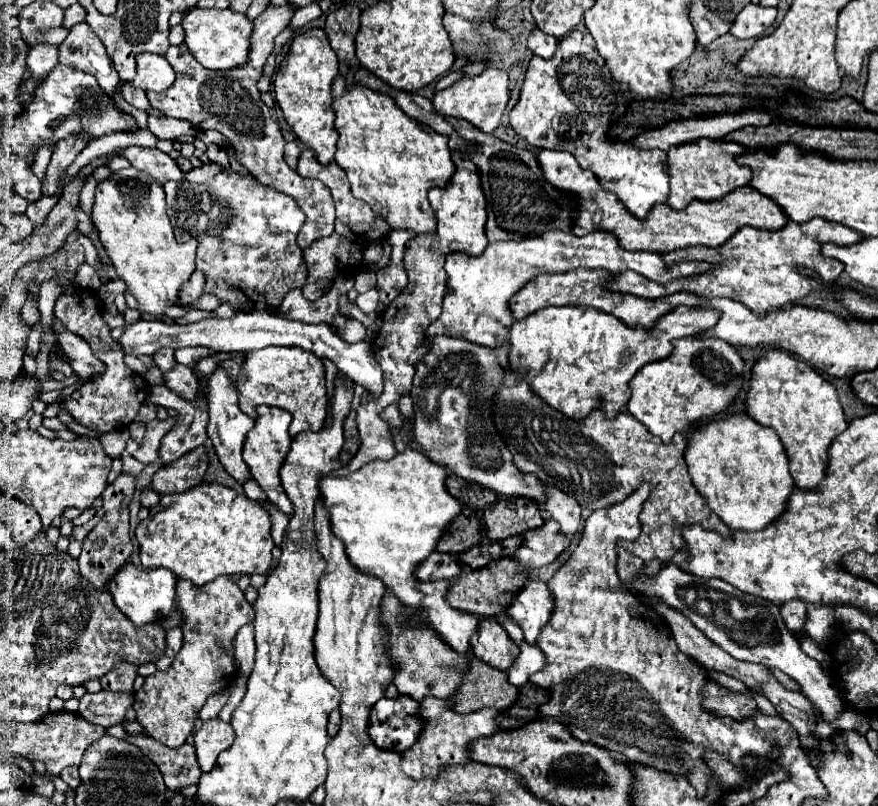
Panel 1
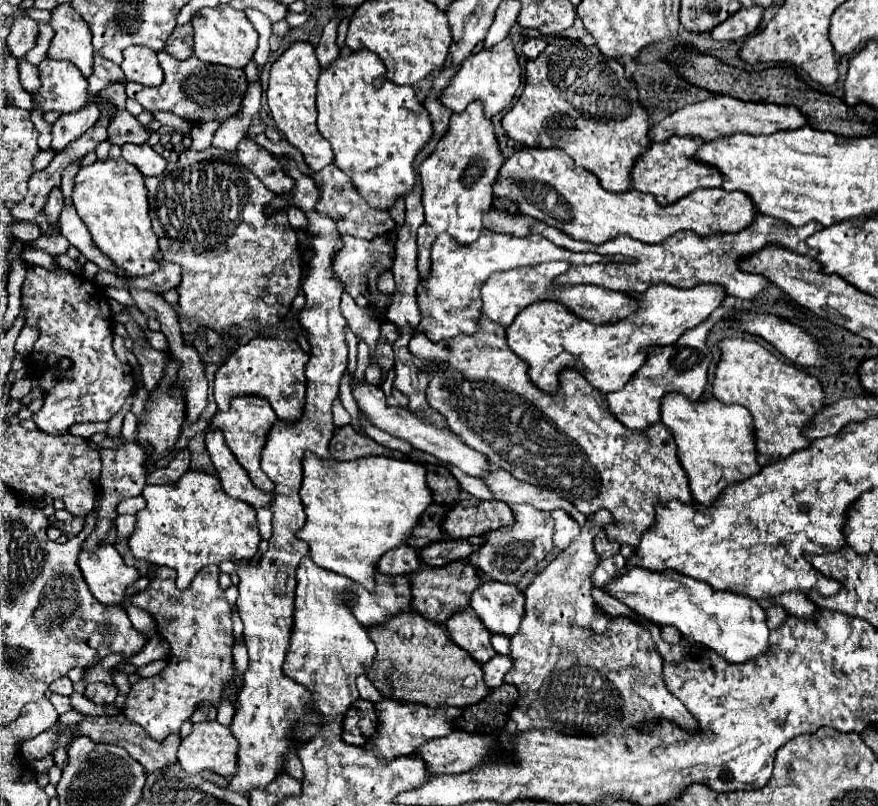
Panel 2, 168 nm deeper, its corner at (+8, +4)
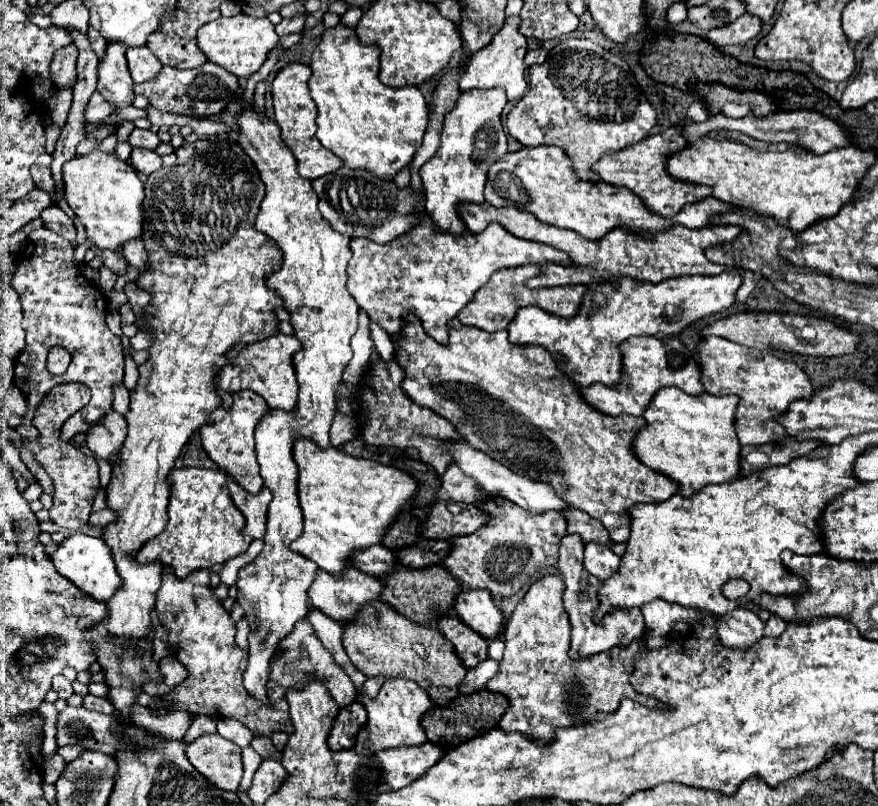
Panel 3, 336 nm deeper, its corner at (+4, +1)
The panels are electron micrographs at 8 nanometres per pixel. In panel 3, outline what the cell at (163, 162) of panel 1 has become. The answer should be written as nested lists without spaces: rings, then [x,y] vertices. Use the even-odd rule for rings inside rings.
[[[134,148],[132,150],[132,164],[134,164],[134,168],[138,172],[142,172],[142,174],[148,176],[148,174],[156,172],[158,168],[162,168],[162,158],[156,152],[152,152],[152,150]]]

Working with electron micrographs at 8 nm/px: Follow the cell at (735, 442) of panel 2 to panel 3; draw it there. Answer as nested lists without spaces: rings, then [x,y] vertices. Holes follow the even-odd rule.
[[[660,388],[646,406],[646,426],[636,432],[632,450],[648,468],[678,482],[682,496],[690,496],[706,484],[722,484],[738,478],[740,444],[734,432],[736,396],[684,394],[680,388]]]

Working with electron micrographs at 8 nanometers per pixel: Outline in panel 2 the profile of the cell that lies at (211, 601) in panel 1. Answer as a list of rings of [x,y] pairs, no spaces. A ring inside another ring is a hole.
[[[208,565],[204,567],[192,581],[192,585],[184,591],[180,591],[176,587],[176,571],[170,567],[154,567],[152,573],[148,575],[150,585],[146,591],[134,593],[132,595],[132,603],[146,609],[158,623],[160,635],[178,635],[176,641],[170,641],[172,647],[172,655],[168,659],[168,665],[154,677],[148,679],[138,679],[124,703],[124,717],[140,723],[140,727],[144,727],[144,731],[156,739],[162,741],[164,737],[178,733],[182,723],[190,719],[190,715],[194,713],[194,709],[200,703],[212,703],[216,705],[218,699],[222,697],[222,689],[224,685],[234,677],[238,689],[241,689],[243,683],[243,674],[234,673],[234,665],[232,665],[232,647],[234,647],[234,639],[232,639],[232,607],[228,605],[224,591],[218,587],[218,577],[220,577],[220,569],[218,565]]]

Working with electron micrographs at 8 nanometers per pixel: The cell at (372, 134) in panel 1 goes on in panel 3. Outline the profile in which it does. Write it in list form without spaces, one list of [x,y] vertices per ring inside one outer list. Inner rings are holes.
[[[340,22],[336,28],[324,30],[320,44],[312,52],[312,76],[308,80],[308,88],[318,108],[316,138],[320,144],[342,158],[348,168],[366,168],[380,178],[394,178],[406,164],[412,162],[414,152],[422,146],[422,138],[428,128],[428,106],[416,86],[384,86],[378,78],[378,56],[380,48],[376,44],[360,44],[356,30]]]

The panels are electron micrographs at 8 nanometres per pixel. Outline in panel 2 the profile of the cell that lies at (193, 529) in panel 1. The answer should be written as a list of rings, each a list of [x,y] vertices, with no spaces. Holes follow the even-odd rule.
[[[188,471],[172,485],[144,485],[142,497],[146,499],[146,509],[136,515],[136,529],[128,541],[130,551],[136,559],[176,569],[180,589],[186,589],[196,573],[210,563],[220,565],[224,561],[248,561],[258,553],[258,543],[262,537],[256,529],[256,509],[226,495],[220,479],[214,475],[208,475],[204,471]]]

